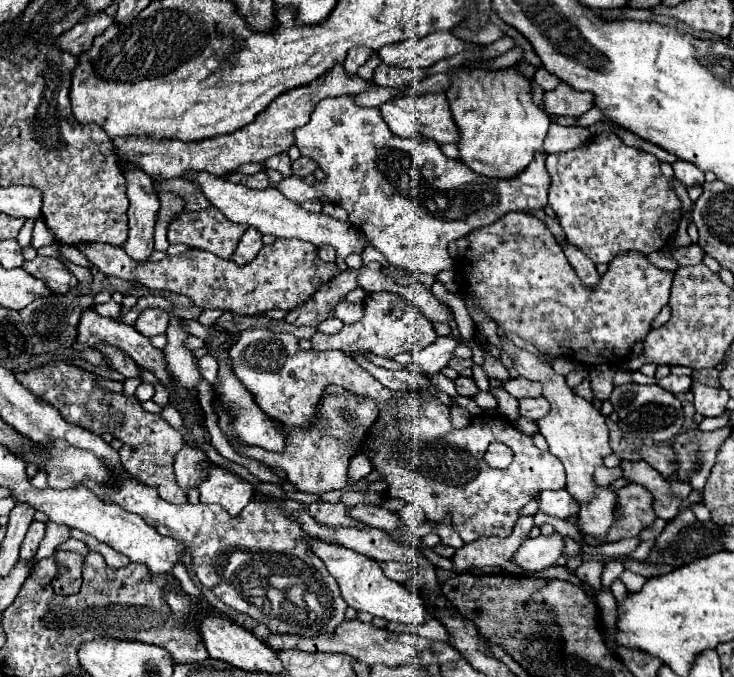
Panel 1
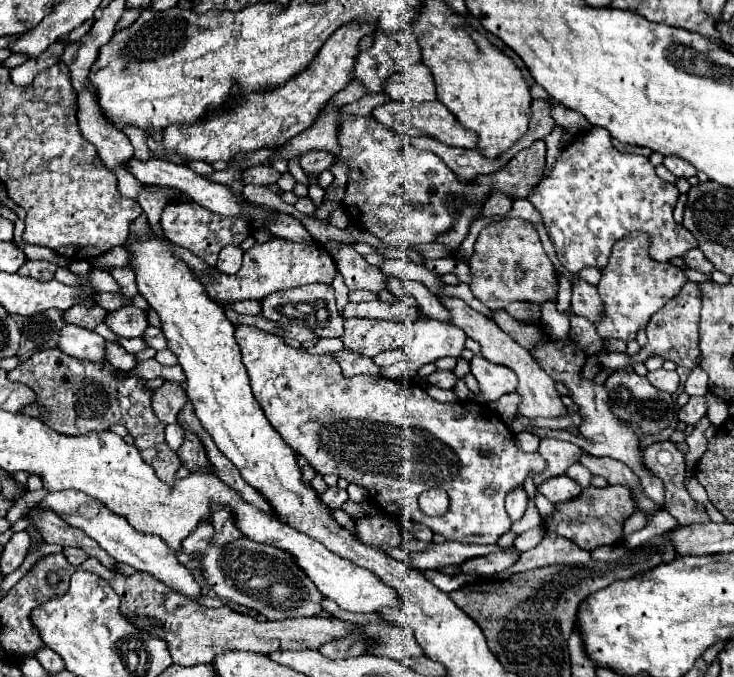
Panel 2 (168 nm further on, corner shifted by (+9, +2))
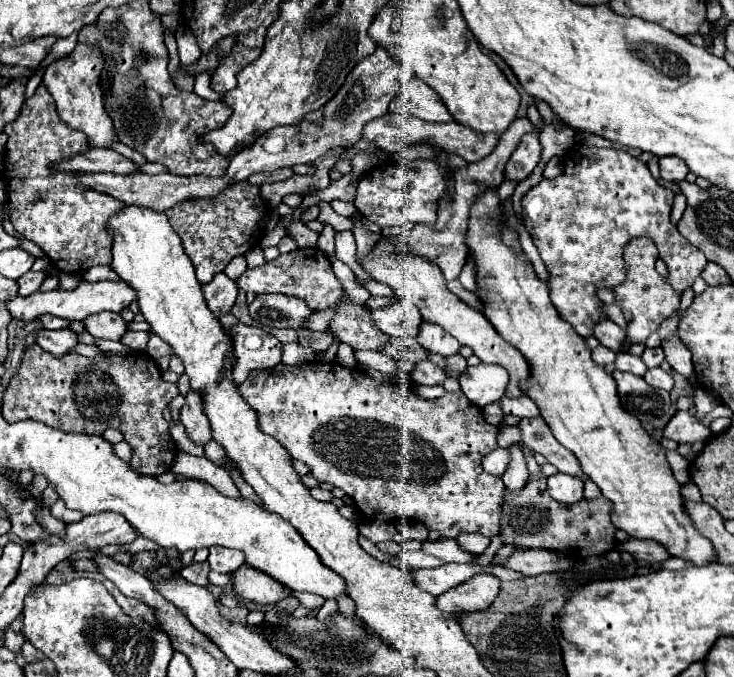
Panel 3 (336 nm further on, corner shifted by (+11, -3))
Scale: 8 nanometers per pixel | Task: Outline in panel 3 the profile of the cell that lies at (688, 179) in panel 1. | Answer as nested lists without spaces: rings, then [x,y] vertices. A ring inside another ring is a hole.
[[[661,157],[661,159],[659,159],[659,167],[661,167],[661,177],[663,177],[665,181],[675,181],[675,183],[679,183],[679,181],[683,181],[685,175],[689,173],[685,161],[681,161],[681,159],[677,159],[677,157]]]

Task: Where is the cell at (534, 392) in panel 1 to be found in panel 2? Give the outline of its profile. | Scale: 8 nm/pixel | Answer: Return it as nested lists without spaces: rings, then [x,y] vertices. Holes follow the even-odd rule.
[[[473,356],[471,372],[479,382],[479,392],[483,402],[493,402],[503,394],[515,392],[517,388],[517,376],[507,366],[491,364],[483,356]]]

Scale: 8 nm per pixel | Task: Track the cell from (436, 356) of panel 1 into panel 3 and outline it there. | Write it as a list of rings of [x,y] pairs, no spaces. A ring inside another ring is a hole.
[[[421,323],[419,333],[417,333],[417,341],[421,347],[425,347],[431,353],[439,353],[443,357],[451,357],[455,353],[459,353],[459,341],[449,335],[447,331],[443,331],[437,325],[429,325],[429,323]]]

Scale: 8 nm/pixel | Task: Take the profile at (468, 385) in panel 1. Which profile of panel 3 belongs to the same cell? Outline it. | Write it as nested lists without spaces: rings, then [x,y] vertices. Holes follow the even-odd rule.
[[[421,361],[415,365],[415,371],[411,373],[413,381],[419,385],[443,385],[443,381],[447,379],[445,371],[439,369],[435,363],[431,361]]]

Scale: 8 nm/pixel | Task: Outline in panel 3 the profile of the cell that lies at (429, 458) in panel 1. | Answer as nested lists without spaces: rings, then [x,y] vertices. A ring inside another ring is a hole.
[[[279,363],[271,369],[255,369],[249,373],[249,377],[239,385],[241,397],[257,411],[261,431],[267,435],[275,437],[289,453],[293,459],[303,461],[309,469],[311,475],[323,483],[331,483],[335,487],[341,487],[357,505],[357,509],[367,515],[367,519],[381,519],[381,521],[393,521],[393,519],[415,519],[423,523],[429,531],[437,531],[441,537],[447,539],[457,539],[461,533],[481,533],[485,537],[495,537],[501,531],[501,505],[503,505],[503,493],[505,487],[501,483],[501,477],[493,477],[483,471],[479,465],[479,457],[491,453],[497,449],[497,427],[489,425],[485,417],[479,413],[479,407],[473,407],[469,399],[465,399],[463,393],[447,393],[439,399],[421,399],[413,391],[405,391],[399,385],[393,385],[393,391],[389,385],[381,385],[373,379],[369,379],[363,371],[359,369],[349,369],[339,363],[303,363],[303,365],[285,365]]]

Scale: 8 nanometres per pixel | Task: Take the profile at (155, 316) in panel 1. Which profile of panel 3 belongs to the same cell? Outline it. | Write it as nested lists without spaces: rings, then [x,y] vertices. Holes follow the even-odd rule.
[[[97,313],[83,321],[87,333],[97,339],[111,339],[119,341],[127,333],[127,321],[119,313]]]

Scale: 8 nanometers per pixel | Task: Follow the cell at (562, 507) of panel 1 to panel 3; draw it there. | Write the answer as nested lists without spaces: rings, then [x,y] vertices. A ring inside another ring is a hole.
[[[557,473],[553,477],[547,477],[547,493],[555,501],[571,505],[583,499],[583,481],[579,477]]]

